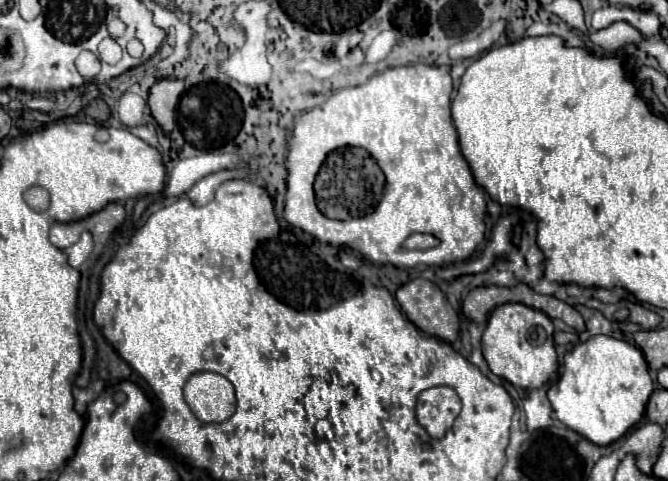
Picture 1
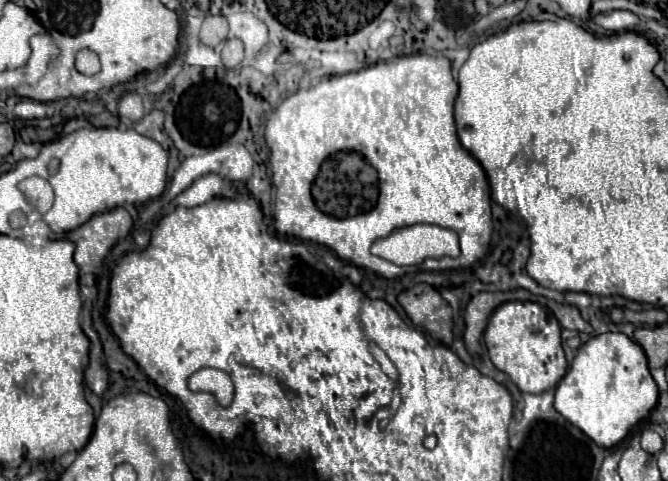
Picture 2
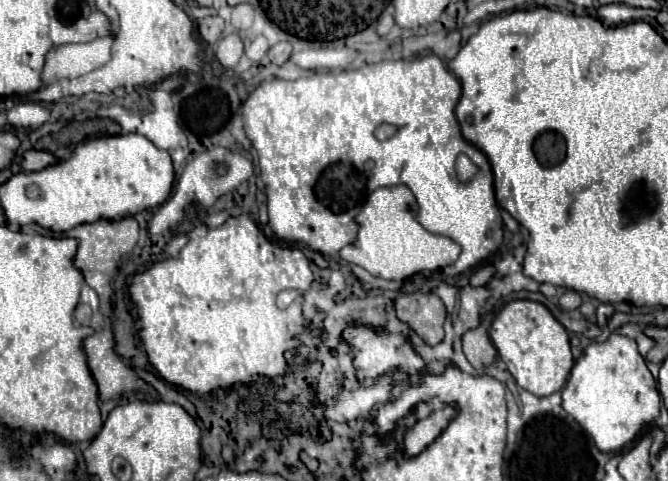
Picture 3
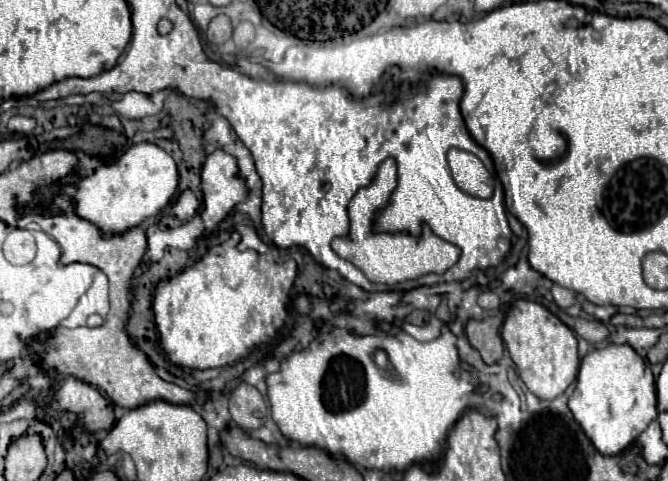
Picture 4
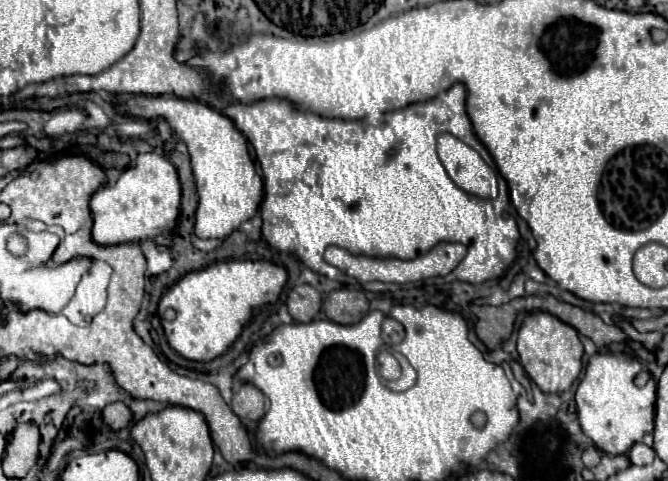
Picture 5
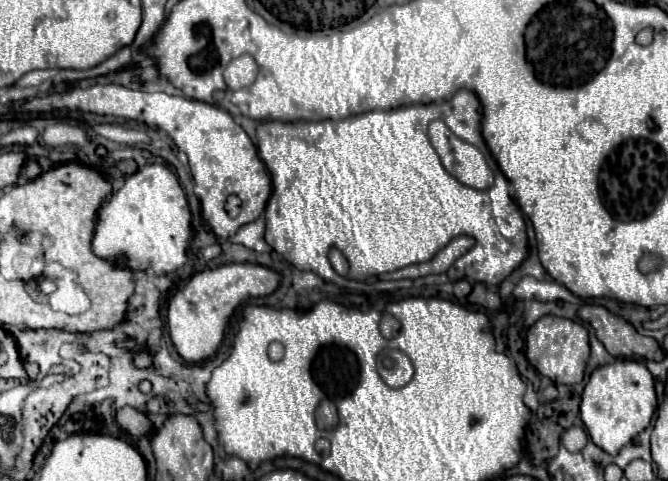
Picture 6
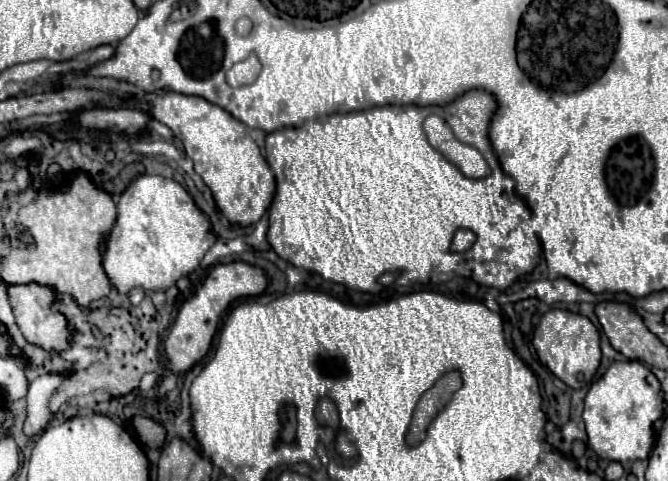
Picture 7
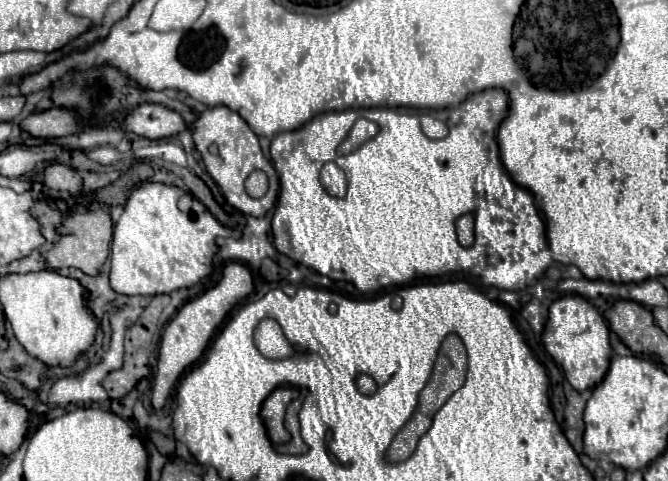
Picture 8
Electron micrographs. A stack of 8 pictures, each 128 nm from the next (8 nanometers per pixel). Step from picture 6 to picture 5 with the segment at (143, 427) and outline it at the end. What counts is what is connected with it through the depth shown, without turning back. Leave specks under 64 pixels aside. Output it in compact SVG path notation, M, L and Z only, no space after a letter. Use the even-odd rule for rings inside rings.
M112 402L102 410L102 418L104 422L112 428L112 430L122 430L132 422L132 414L126 408L124 402Z

